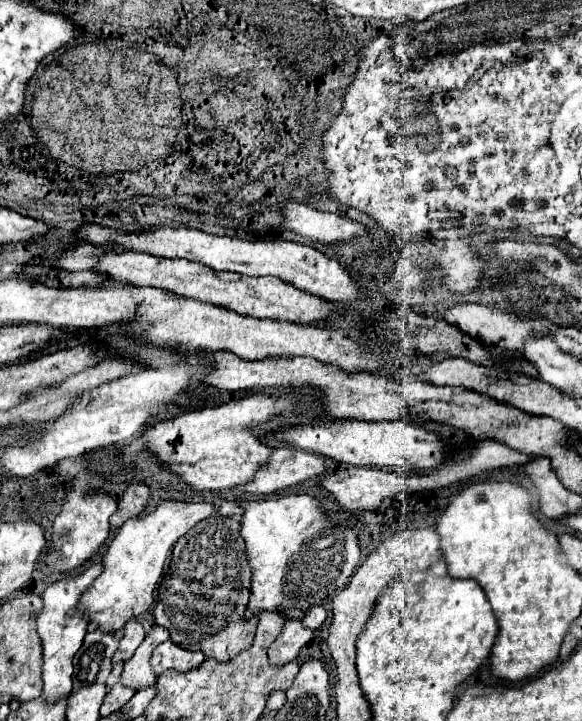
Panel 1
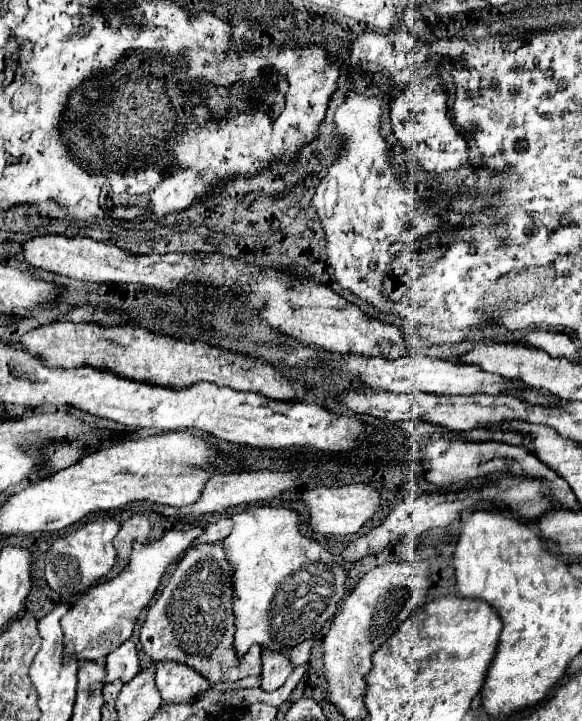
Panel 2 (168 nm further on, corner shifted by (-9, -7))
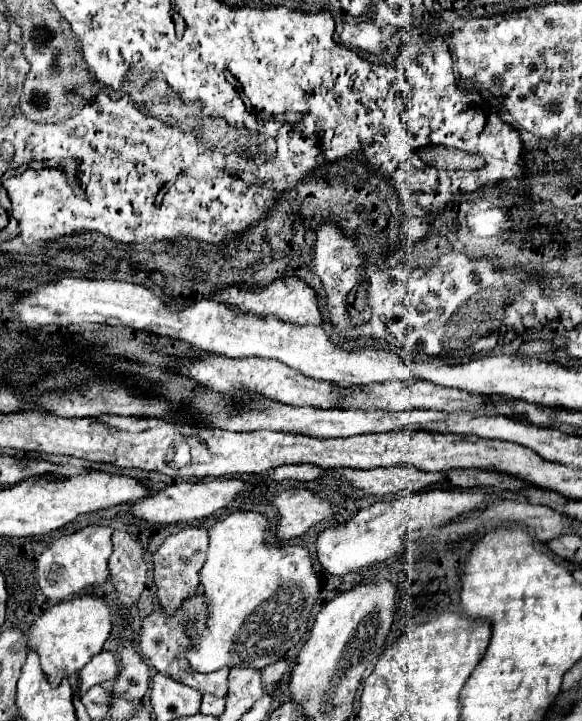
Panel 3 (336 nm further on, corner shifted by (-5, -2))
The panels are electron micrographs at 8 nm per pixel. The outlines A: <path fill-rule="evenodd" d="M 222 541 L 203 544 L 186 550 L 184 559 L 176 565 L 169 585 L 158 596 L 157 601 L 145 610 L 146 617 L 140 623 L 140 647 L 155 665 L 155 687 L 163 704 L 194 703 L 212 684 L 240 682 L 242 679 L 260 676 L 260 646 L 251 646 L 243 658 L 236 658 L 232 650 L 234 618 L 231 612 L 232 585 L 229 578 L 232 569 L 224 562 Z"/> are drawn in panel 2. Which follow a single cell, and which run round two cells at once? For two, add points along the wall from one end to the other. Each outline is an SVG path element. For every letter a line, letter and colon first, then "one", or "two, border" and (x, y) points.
A: two, border (155, 665), (163, 661), (181, 662), (199, 673), (211, 684)

